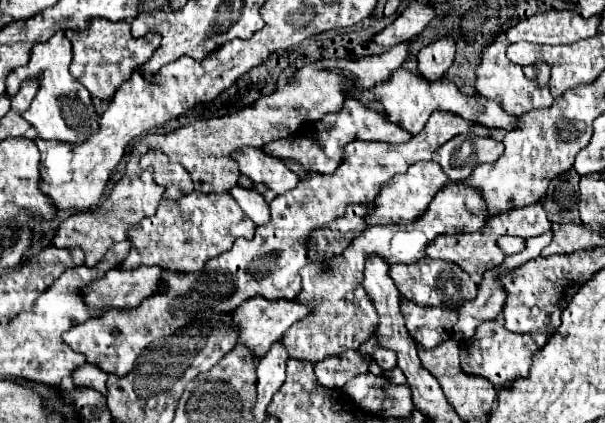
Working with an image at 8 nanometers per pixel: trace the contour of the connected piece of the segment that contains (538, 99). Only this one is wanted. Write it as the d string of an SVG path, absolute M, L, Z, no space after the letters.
M499 35L485 51L483 51L483 57L481 57L481 63L477 67L477 79L475 79L475 89L477 93L485 95L485 97L499 97L503 99L505 103L505 109L507 111L513 111L513 115L523 115L527 111L533 111L533 109L543 109L543 107L549 107L553 103L553 97L549 93L549 87L547 85L535 85L531 83L523 71L521 71L521 65L517 63L511 63L505 55L505 49L509 47L509 41L505 35Z

